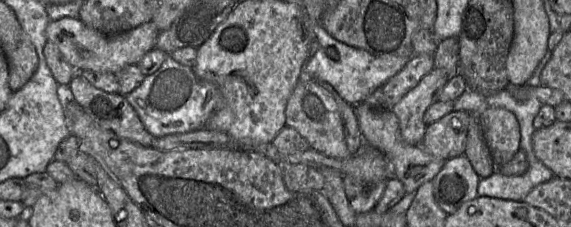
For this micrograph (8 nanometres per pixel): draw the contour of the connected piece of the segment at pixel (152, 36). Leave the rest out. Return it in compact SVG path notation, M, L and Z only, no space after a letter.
M64 17L56 21L52 20L46 28L48 40L58 47L65 60L77 71L76 74L83 70L111 72L115 74L126 66L138 64L146 53L155 48L156 40L160 32L156 24L150 21L127 32L106 35L88 27L80 18L71 17Z

